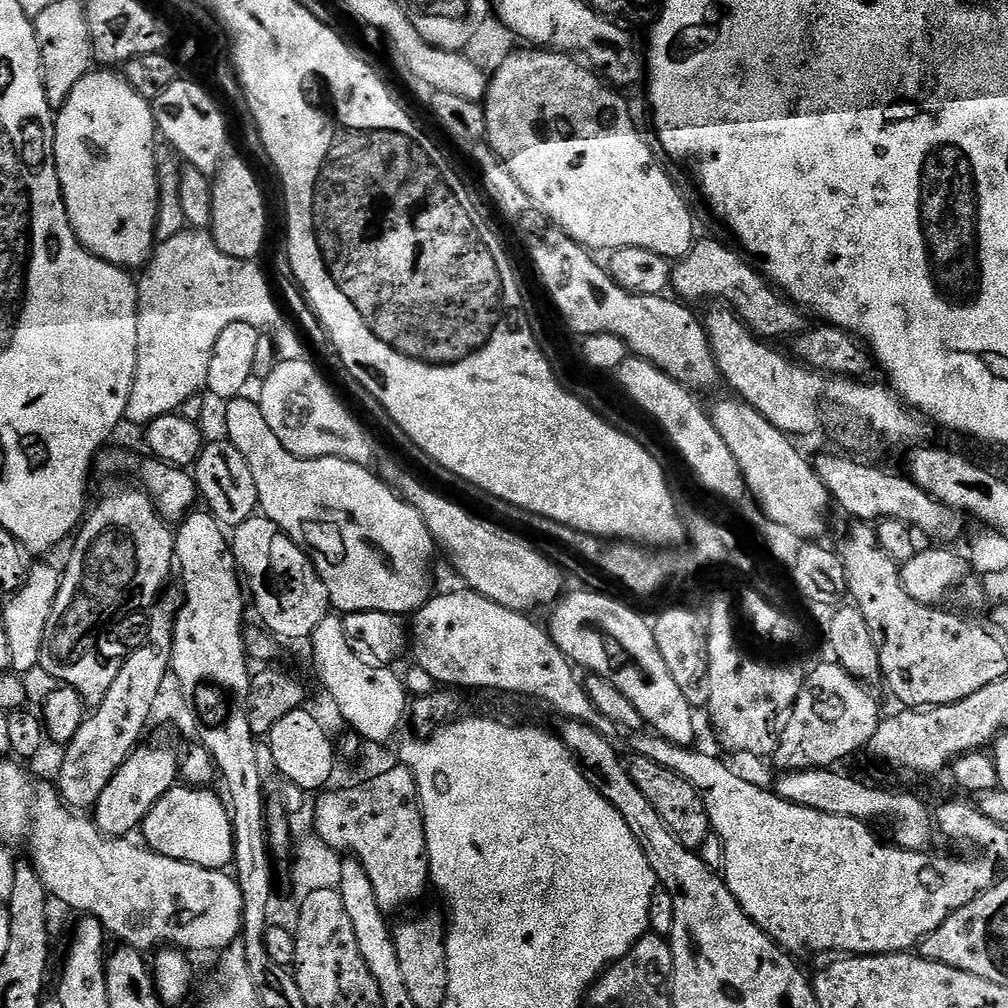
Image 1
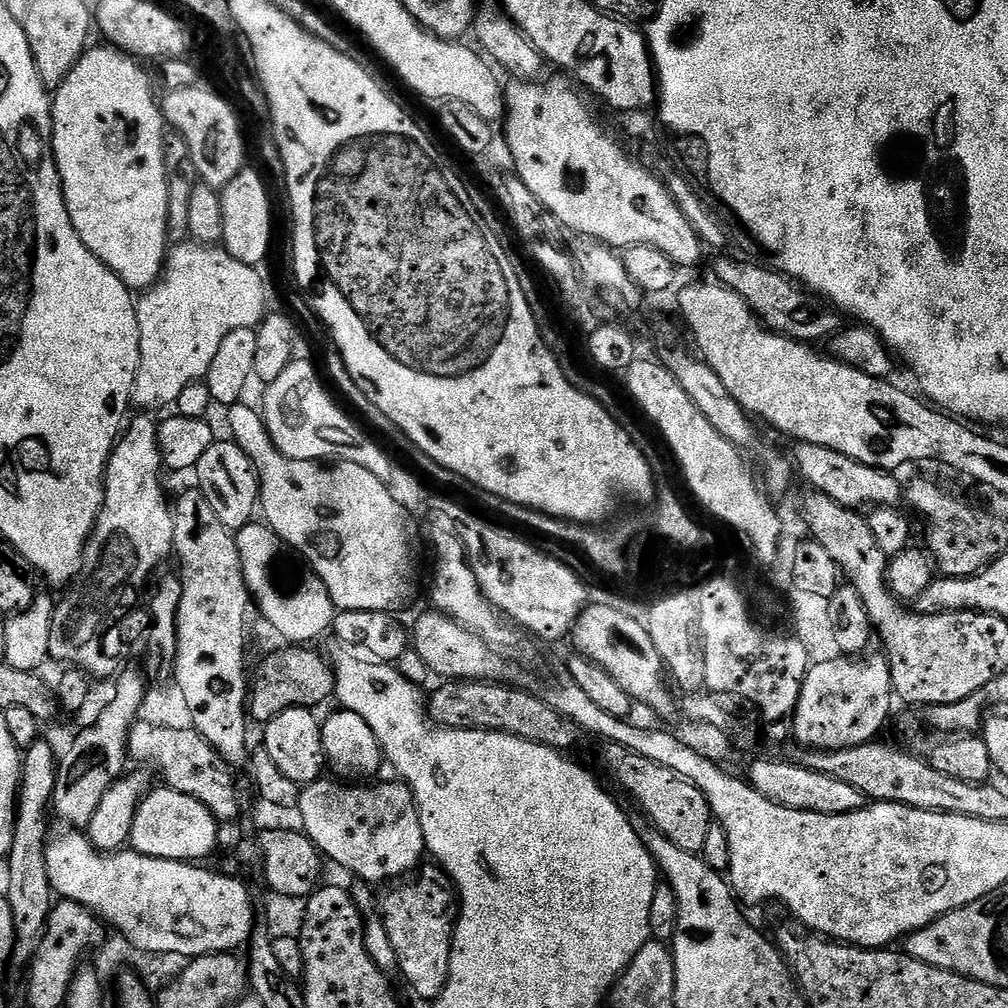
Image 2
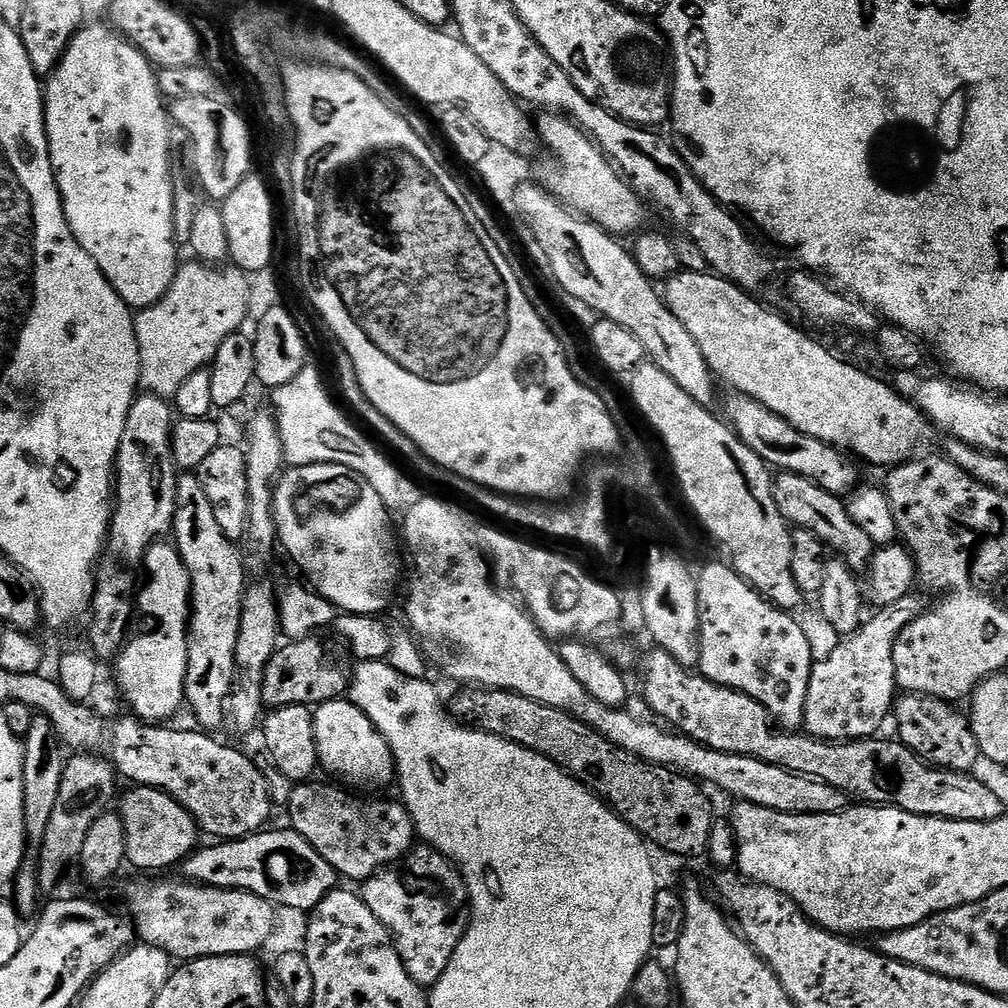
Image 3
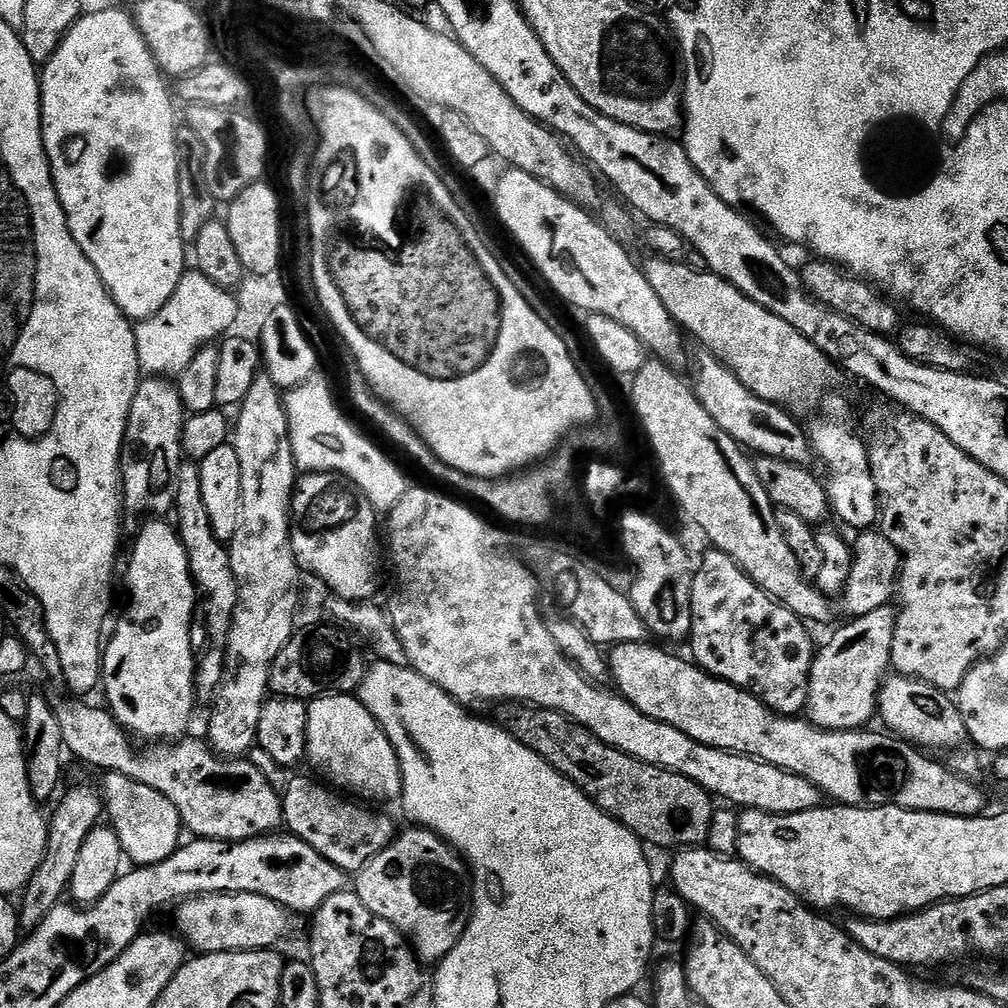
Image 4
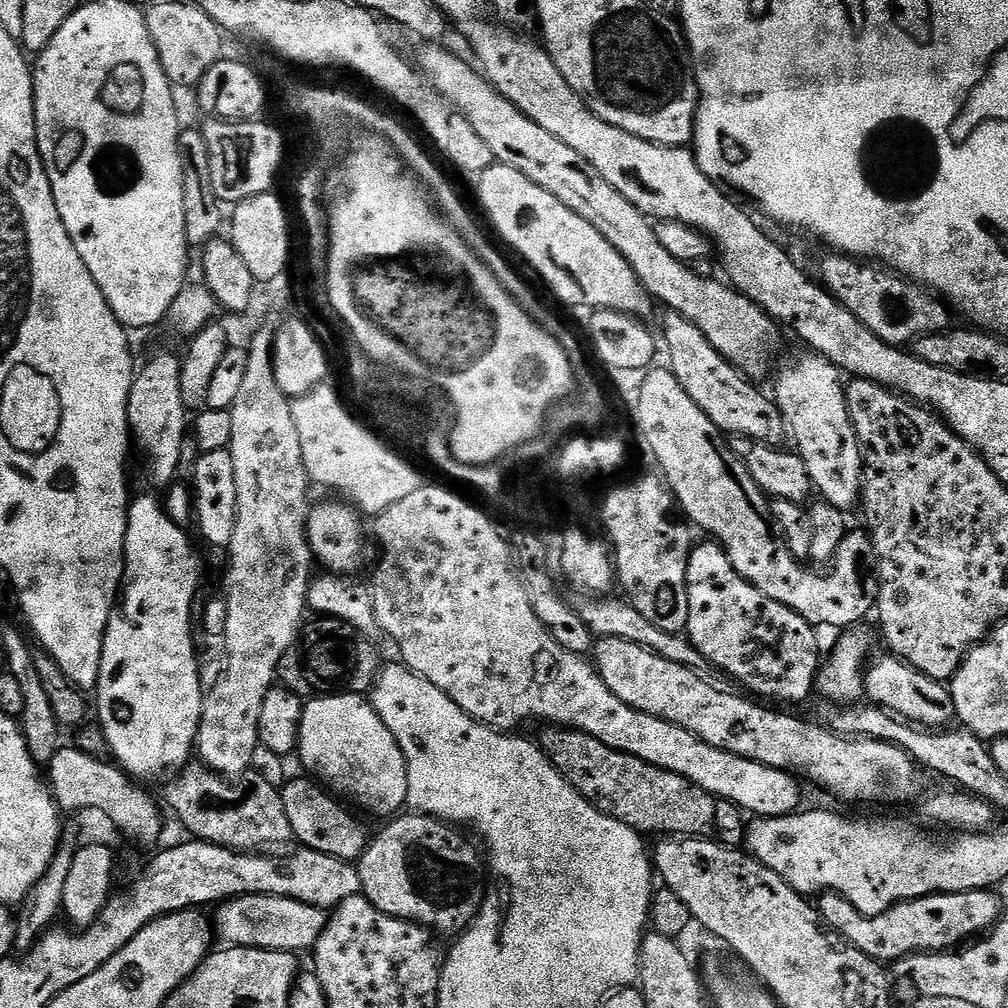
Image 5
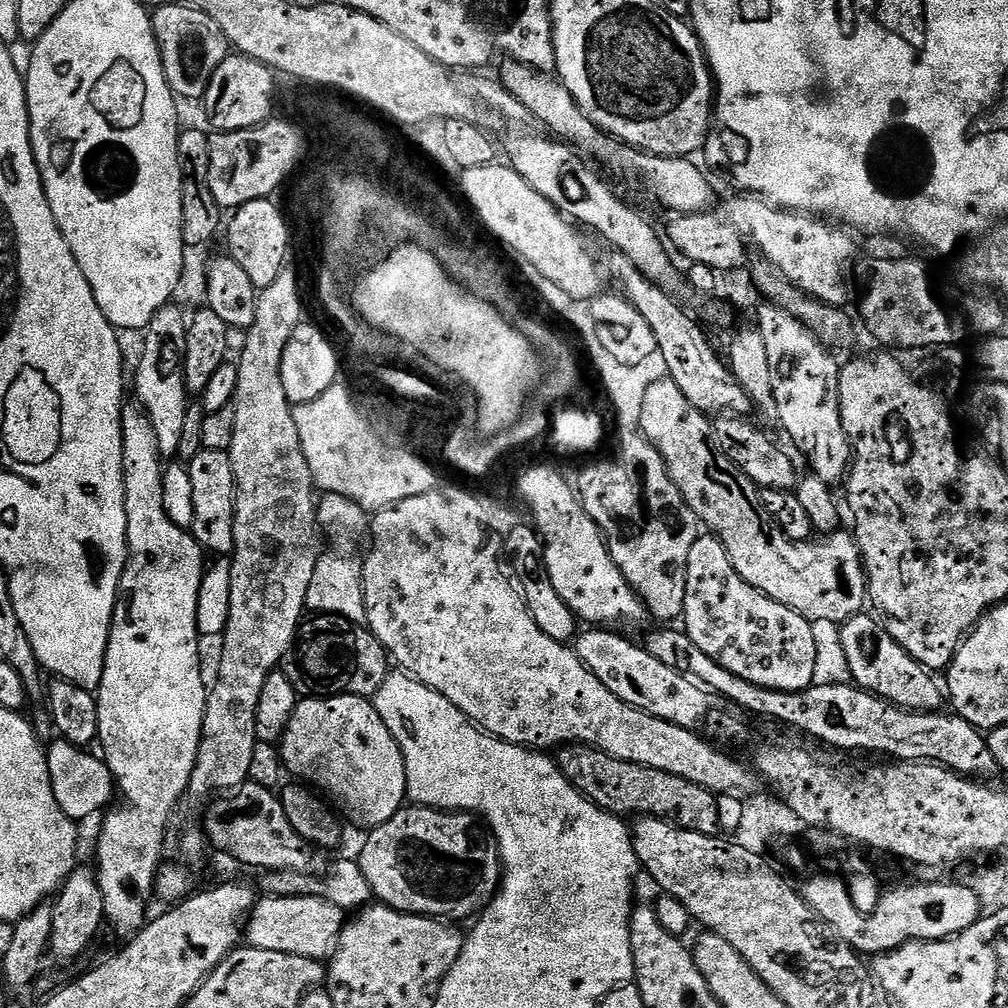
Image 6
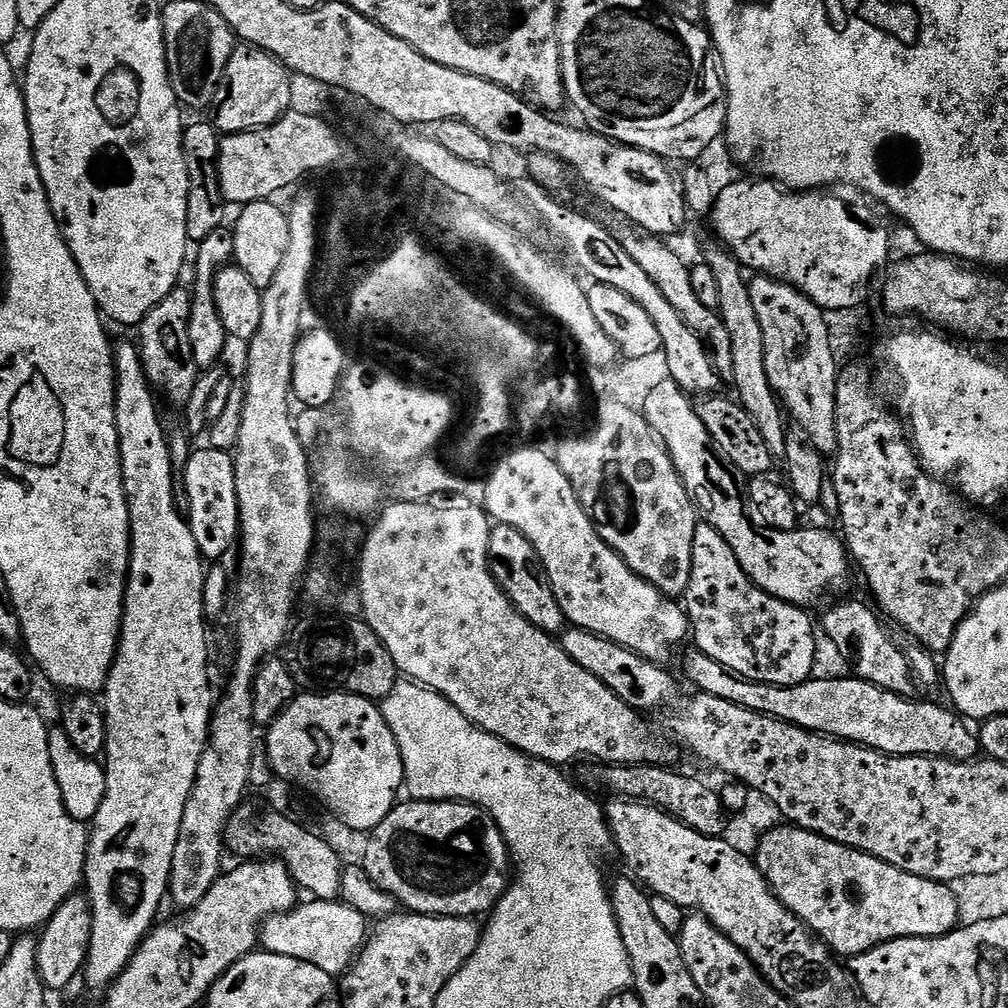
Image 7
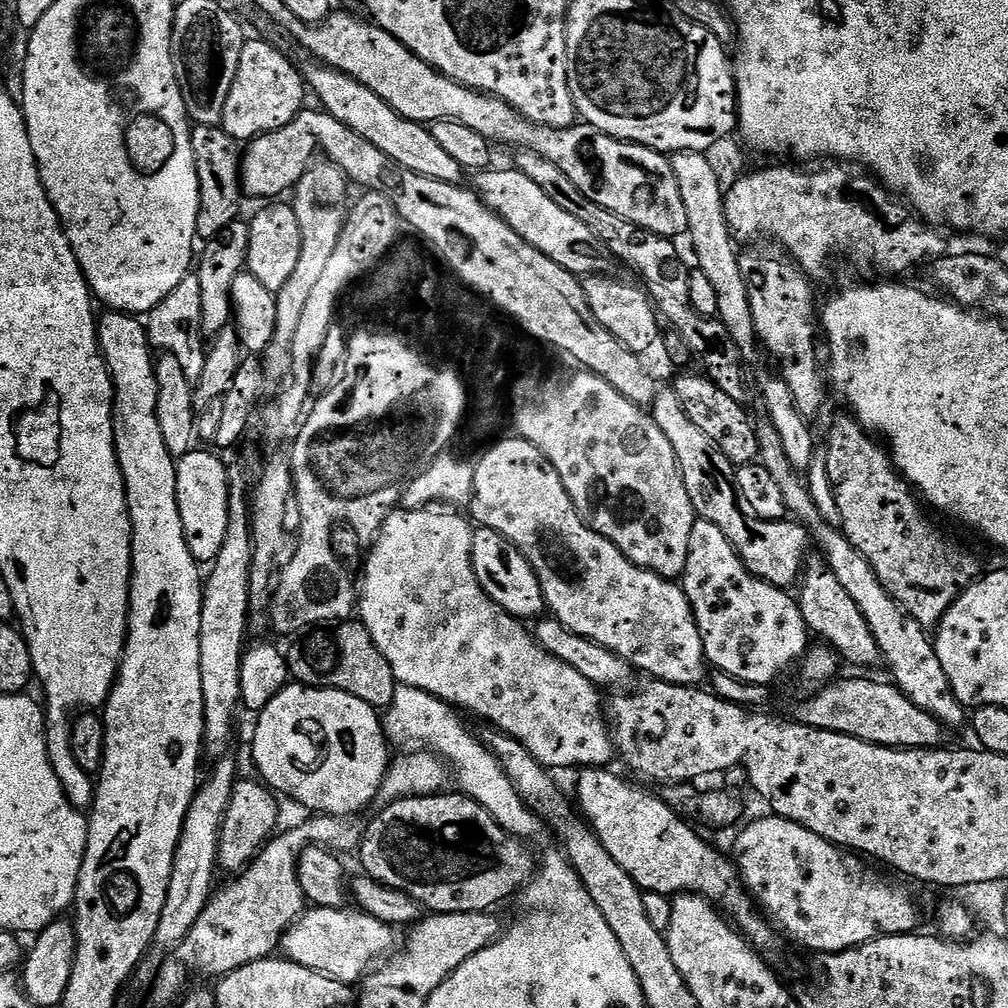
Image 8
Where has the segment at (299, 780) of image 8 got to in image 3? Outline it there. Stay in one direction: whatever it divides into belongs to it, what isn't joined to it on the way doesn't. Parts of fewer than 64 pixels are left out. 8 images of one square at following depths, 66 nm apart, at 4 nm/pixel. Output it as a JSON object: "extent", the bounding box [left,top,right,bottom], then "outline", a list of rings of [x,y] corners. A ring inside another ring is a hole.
{"extent":[314,699,397,788],"outline":[[[351,699],[327,700],[325,704],[315,709],[314,738],[318,746],[319,767],[323,771],[325,768],[330,775],[345,780],[340,781],[345,785],[353,784],[356,788],[384,788],[391,780],[393,783],[397,779],[392,744],[386,738],[382,738],[382,734],[378,734],[374,722],[370,722],[370,718],[366,718],[366,714],[362,714],[362,710],[358,710],[358,706],[354,706]]]}

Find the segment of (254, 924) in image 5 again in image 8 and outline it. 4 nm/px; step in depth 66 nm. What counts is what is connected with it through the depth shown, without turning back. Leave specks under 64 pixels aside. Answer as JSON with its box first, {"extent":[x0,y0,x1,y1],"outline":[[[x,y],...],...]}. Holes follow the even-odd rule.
{"extent":[282,906,393,985],"outline":[[[312,906],[284,933],[282,952],[287,959],[298,962],[298,966],[318,970],[318,974],[326,974],[343,984],[355,985],[363,981],[373,965],[383,961],[393,951],[392,932],[393,929],[378,922],[378,918],[348,906],[343,908]]]}

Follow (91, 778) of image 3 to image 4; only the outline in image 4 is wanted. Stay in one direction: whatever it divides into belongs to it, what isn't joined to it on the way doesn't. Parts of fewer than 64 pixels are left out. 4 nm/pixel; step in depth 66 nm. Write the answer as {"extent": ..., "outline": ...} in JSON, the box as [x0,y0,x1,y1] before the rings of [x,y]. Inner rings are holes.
{"extent":[18,784,105,930],"outline":[[[80,784],[77,788],[66,792],[59,797],[61,800],[56,813],[50,816],[46,854],[38,870],[34,870],[30,882],[22,890],[22,895],[19,897],[21,900],[18,900],[20,926],[24,930],[31,930],[40,925],[46,914],[50,914],[50,910],[54,910],[57,904],[65,899],[68,883],[78,862],[78,853],[82,851],[82,842],[86,842],[88,835],[101,823],[105,815],[104,801],[99,787],[91,788],[88,784]]]}

